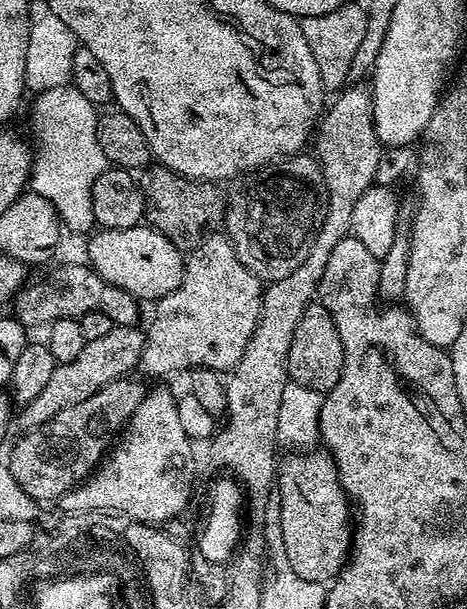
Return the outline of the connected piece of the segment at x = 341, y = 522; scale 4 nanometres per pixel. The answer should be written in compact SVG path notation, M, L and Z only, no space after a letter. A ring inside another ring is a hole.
M296 450L288 457L281 459L278 464L278 471L276 474L276 482L274 485L275 491L278 493L278 503L280 505L280 525L282 526L282 546L284 547L284 557L290 562L290 570L294 570L294 574L298 574L298 578L306 578L310 582L318 582L324 584L325 582L331 582L336 579L336 575L344 568L348 563L348 557L350 555L350 549L352 547L352 534L354 531L353 525L350 523L350 516L348 520L348 508L350 512L350 501L347 494L344 493L344 487L340 485L340 479L338 478L338 470L336 469L336 463L332 461L331 456L327 451L319 450Z

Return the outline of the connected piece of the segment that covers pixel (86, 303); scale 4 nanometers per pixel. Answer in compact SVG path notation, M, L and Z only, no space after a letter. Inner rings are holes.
M84 262L81 264L64 264L61 268L54 269L45 280L31 284L21 288L14 300L14 305L16 304L14 316L28 330L33 330L39 324L41 326L53 324L55 320L62 318L75 320L88 312L106 314L106 318L110 318L113 325L116 326L122 324L135 325L136 319L140 316L141 305L135 296L110 282L106 282Z

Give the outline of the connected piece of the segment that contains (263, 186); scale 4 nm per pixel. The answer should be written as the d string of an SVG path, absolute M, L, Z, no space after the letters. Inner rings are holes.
M304 155L286 156L259 170L249 170L226 192L223 231L231 240L242 266L246 266L246 270L262 282L275 282L298 270L298 266L306 262L306 254L310 254L310 246L314 246L314 238L318 238L324 221L326 197L320 163L315 155Z

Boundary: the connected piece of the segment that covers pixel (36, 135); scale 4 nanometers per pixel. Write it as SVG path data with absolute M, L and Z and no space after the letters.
M72 83L54 86L54 90L35 93L32 104L32 136L30 144L34 149L32 158L32 170L30 173L31 191L38 193L46 202L54 206L54 210L60 215L60 223L65 229L72 232L93 231L96 219L92 213L92 191L94 182L109 167L106 154L102 154L102 146L98 146L98 134L96 133L96 121L98 119L97 105L91 104Z

